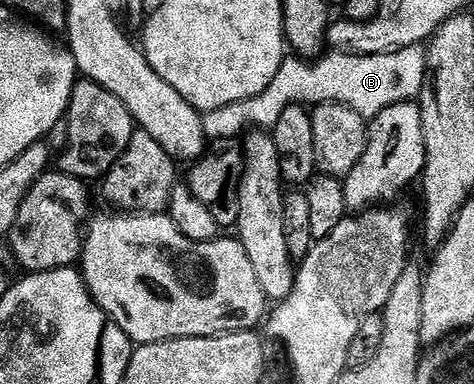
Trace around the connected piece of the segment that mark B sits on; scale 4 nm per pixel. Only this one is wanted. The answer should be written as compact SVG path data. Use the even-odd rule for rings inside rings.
M421 46L403 48L379 56L329 52L313 61L289 56L279 72L275 72L275 80L271 80L271 84L267 84L267 88L259 92L259 96L227 104L227 108L208 111L204 115L205 135L211 140L240 139L254 128L272 131L273 126L279 124L279 116L283 116L289 106L312 108L328 102L355 108L355 112L372 120L376 114L383 112L383 108L420 99L426 81L425 50Z

